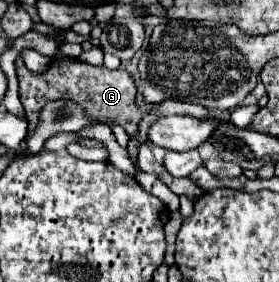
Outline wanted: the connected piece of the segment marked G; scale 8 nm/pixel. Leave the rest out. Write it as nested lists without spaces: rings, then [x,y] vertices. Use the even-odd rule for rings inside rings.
[[[18,58],[16,72],[20,78],[20,100],[26,106],[28,114],[32,114],[32,110],[38,114],[38,110],[42,110],[42,106],[48,100],[64,98],[68,94],[68,98],[82,104],[87,114],[96,122],[106,122],[106,124],[118,122],[130,138],[138,134],[138,126],[140,126],[140,120],[144,118],[144,110],[136,106],[136,86],[134,86],[134,80],[128,76],[128,72],[120,68],[118,70],[108,70],[104,66],[96,68],[72,58],[54,58],[48,70],[42,74],[30,72],[22,62],[22,58]]]

